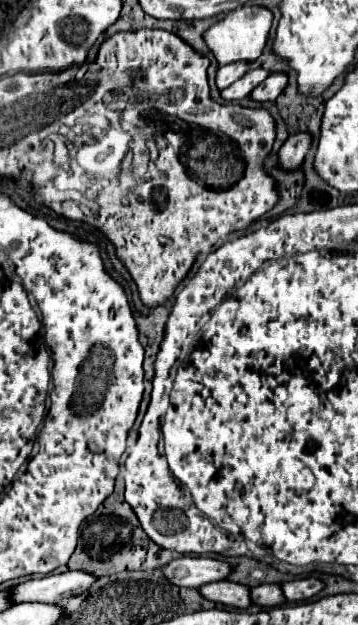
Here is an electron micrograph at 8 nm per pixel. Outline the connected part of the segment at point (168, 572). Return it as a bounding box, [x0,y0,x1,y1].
[161,556,231,588]

